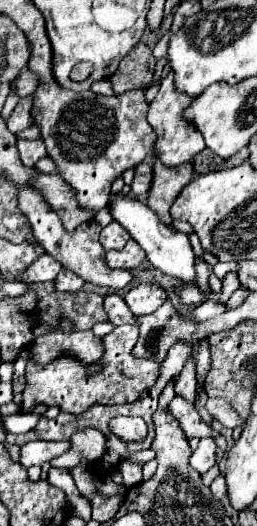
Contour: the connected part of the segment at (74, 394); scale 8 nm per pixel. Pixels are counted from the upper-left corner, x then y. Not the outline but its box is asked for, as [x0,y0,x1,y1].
[22,325,160,413]

